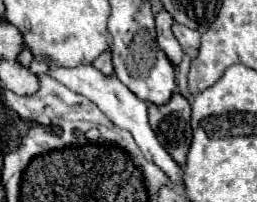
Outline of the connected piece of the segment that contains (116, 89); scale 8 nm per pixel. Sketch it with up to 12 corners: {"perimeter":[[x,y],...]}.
{"perimeter":[[93,66],[49,68],[31,74],[49,74],[131,132],[139,150],[175,186],[181,166],[159,144],[147,104],[115,74]]}

